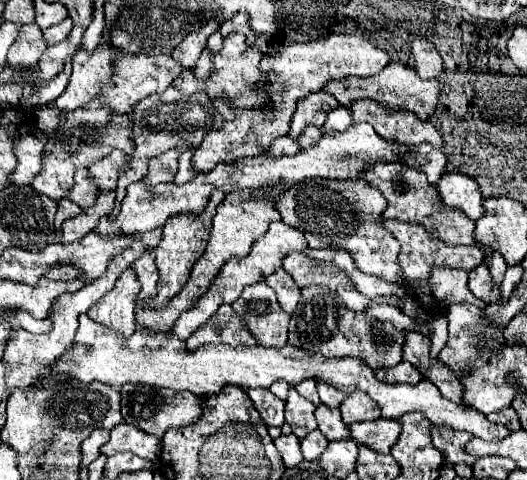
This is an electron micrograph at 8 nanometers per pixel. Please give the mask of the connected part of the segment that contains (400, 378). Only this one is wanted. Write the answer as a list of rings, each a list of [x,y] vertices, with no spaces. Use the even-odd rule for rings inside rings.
[[[401,362],[393,368],[379,368],[375,374],[387,384],[417,384],[423,378],[423,374],[411,362]]]

